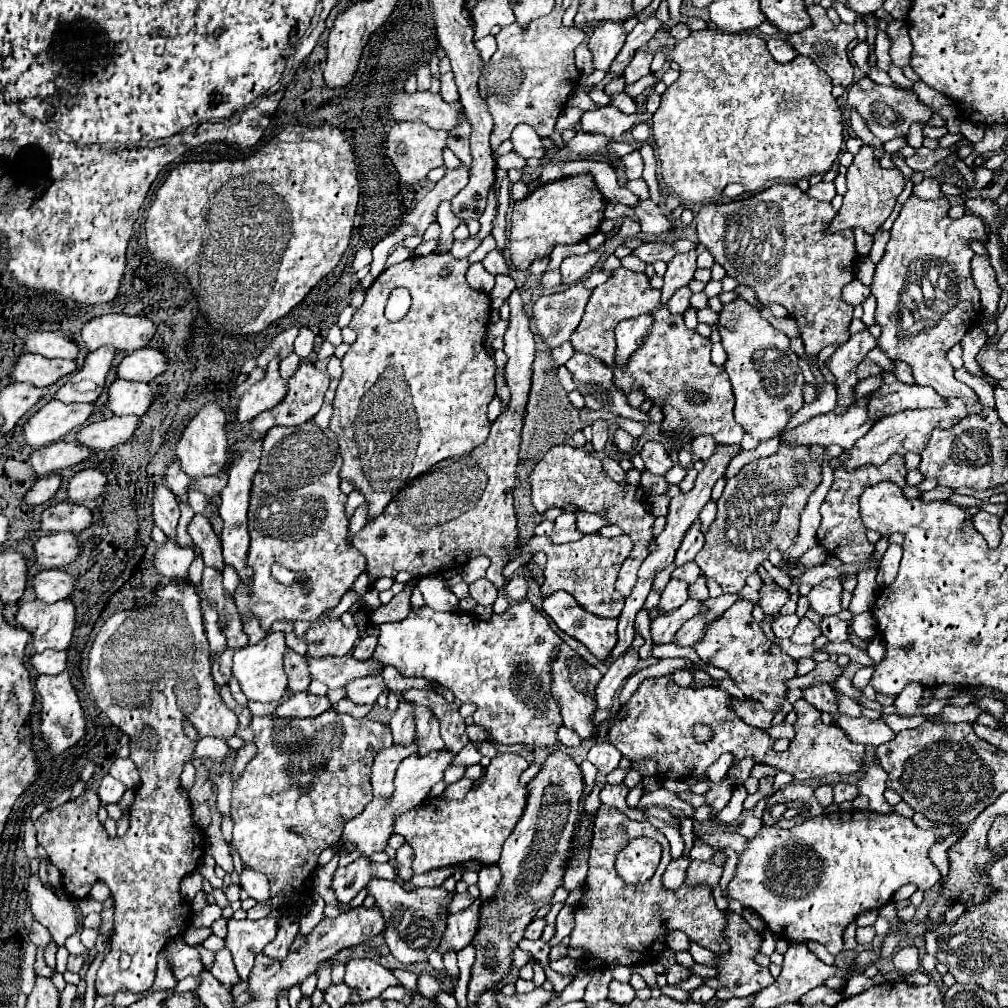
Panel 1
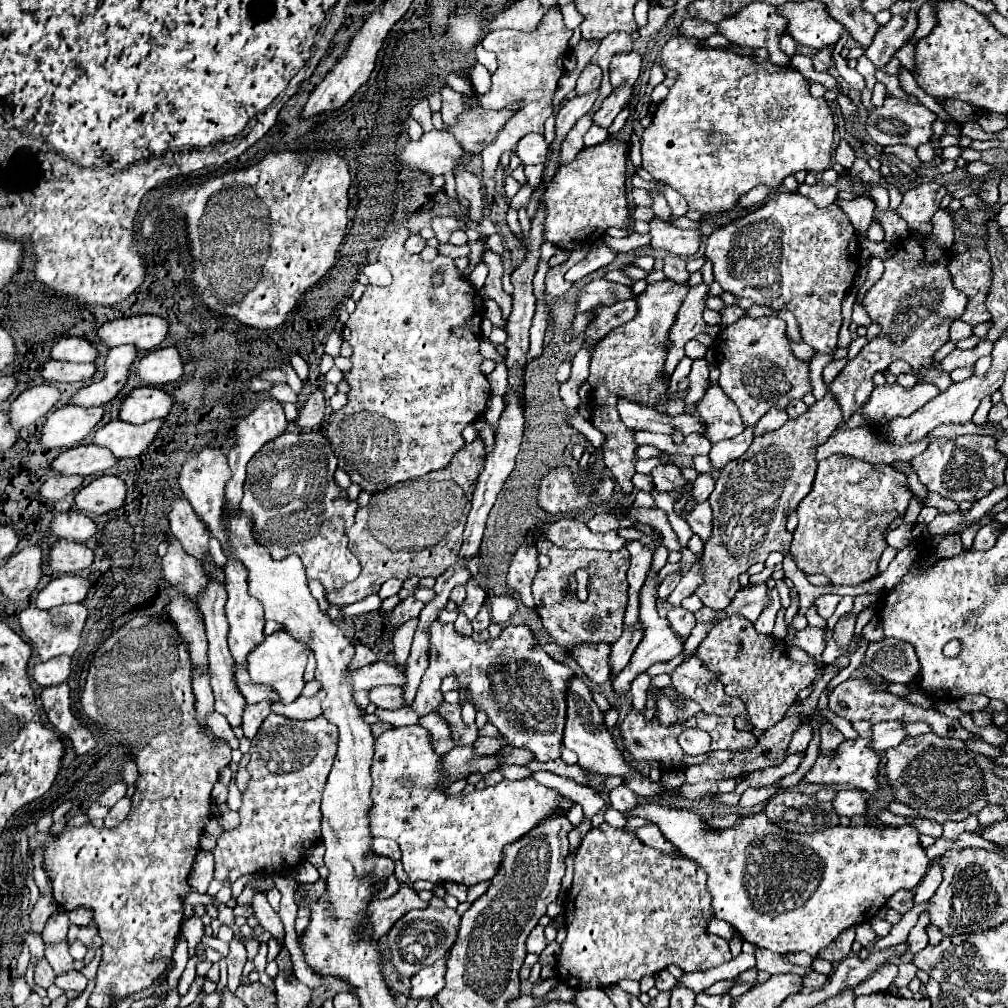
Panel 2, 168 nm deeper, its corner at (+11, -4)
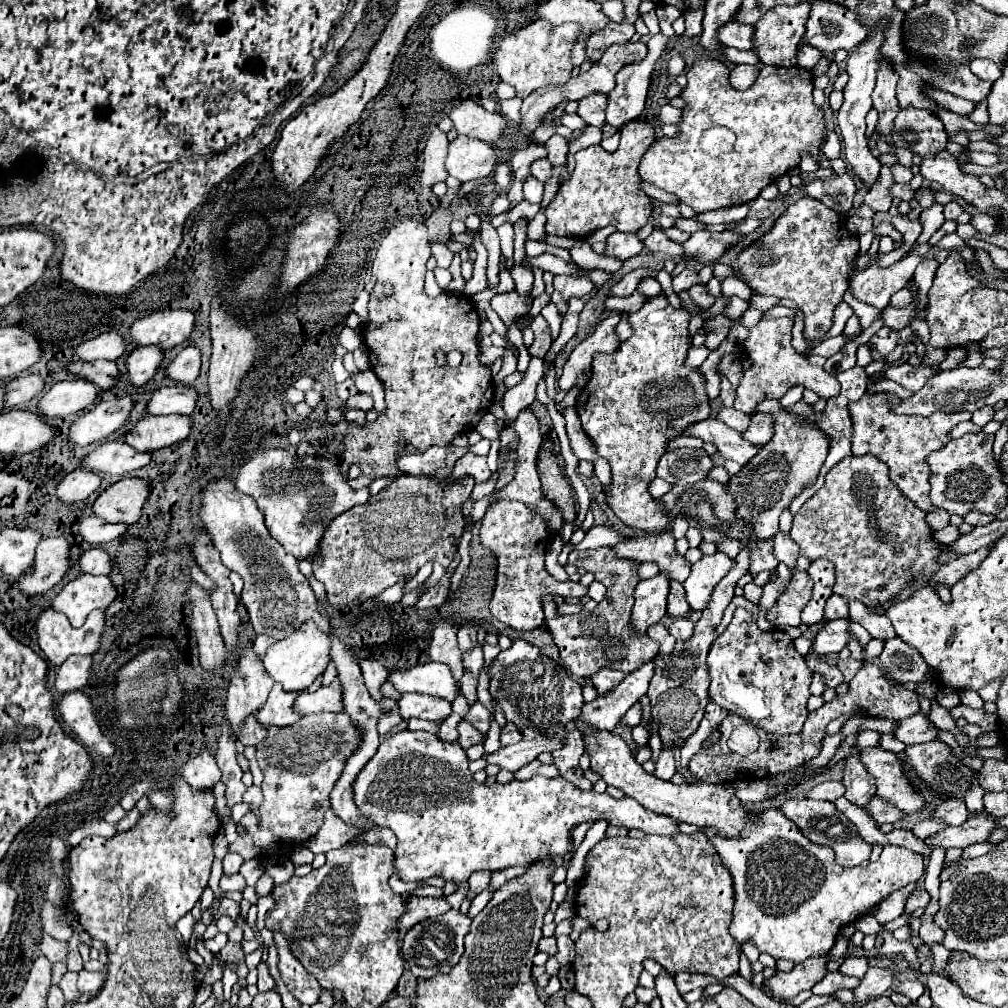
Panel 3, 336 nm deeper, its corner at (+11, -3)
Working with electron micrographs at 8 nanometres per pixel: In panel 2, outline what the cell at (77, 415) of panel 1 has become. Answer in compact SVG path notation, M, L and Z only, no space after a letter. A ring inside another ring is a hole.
M65 406L51 412L41 428L39 442L45 448L73 448L87 438L105 414L103 406Z

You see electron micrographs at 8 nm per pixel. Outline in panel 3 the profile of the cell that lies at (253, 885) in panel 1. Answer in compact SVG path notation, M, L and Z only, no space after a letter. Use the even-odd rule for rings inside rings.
M273 931L273 939L275 939L277 955L279 955L277 967L279 967L283 983L287 985L287 989L291 991L291 995L299 1003L313 1005L319 999L319 995L321 995L321 987L319 987L317 979L313 975L309 975L303 969L301 961L291 953L289 941L287 941L287 937L283 937L283 933Z

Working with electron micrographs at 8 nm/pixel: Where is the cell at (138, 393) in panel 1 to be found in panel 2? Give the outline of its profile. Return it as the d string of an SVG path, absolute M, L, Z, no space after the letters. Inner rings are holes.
M137 388L123 400L119 418L131 424L143 424L153 418L165 418L171 412L173 402L173 396L169 396L161 388Z

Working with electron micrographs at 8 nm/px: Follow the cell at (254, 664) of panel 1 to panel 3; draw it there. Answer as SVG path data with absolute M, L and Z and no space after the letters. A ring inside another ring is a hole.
M305 621L301 625L301 629L293 631L289 637L275 641L273 645L269 645L265 657L263 657L263 665L267 675L281 683L283 689L287 691L305 691L317 675L321 675L329 663L329 637L325 633L321 633L317 629L317 625L313 621Z

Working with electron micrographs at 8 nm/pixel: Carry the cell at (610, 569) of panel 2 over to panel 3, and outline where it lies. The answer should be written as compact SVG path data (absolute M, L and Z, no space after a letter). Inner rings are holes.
M609 547L599 549L587 549L587 551L571 551L569 563L577 567L585 567L595 575L597 581L601 581L607 587L605 599L591 611L581 615L561 615L557 609L557 603L553 601L553 595L543 595L543 611L545 611L545 625L559 647L563 665L577 677L591 677L601 667L613 667L623 673L629 673L643 665L645 661L653 659L659 651L659 645L651 641L649 637L637 635L629 627L631 607L633 607L633 589L639 583L637 577L637 561L635 559L621 559L615 553L611 553Z

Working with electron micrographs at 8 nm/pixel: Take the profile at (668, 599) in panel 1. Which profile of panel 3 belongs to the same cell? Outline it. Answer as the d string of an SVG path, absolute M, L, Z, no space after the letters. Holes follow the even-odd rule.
M723 553L701 557L697 563L691 565L691 575L683 583L685 597L691 609L703 609L707 605L707 601L711 599L713 587L731 569L731 565L733 565L733 559Z

